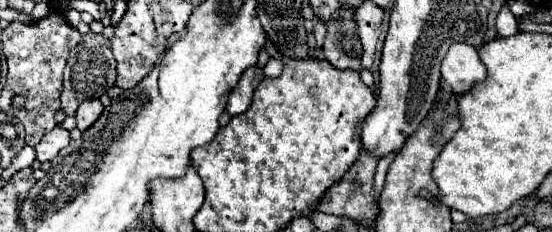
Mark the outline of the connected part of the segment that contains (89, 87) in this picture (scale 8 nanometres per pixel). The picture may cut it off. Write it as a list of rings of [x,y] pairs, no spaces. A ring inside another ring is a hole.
[[[94,32],[84,34],[80,44],[70,50],[70,58],[64,68],[64,90],[60,98],[60,108],[68,116],[74,116],[80,102],[98,96],[96,84],[108,84],[108,90],[110,90],[114,86],[114,80],[116,80],[116,62],[110,50],[110,42],[102,34],[94,34]]]

